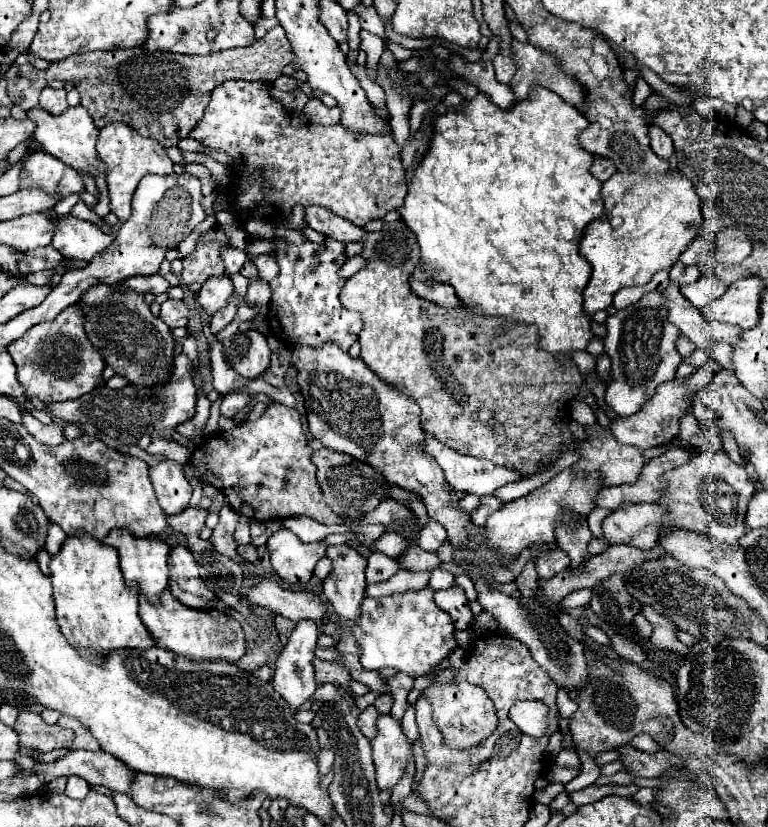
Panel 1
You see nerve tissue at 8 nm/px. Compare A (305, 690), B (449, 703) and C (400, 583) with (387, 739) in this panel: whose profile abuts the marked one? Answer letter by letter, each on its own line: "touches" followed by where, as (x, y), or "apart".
A: apart
B: apart
C: apart

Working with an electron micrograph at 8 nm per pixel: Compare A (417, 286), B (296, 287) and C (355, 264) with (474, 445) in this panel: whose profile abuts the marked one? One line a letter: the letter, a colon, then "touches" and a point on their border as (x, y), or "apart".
A: touches (427, 299)
B: touches (351, 310)
C: touches (360, 268)

